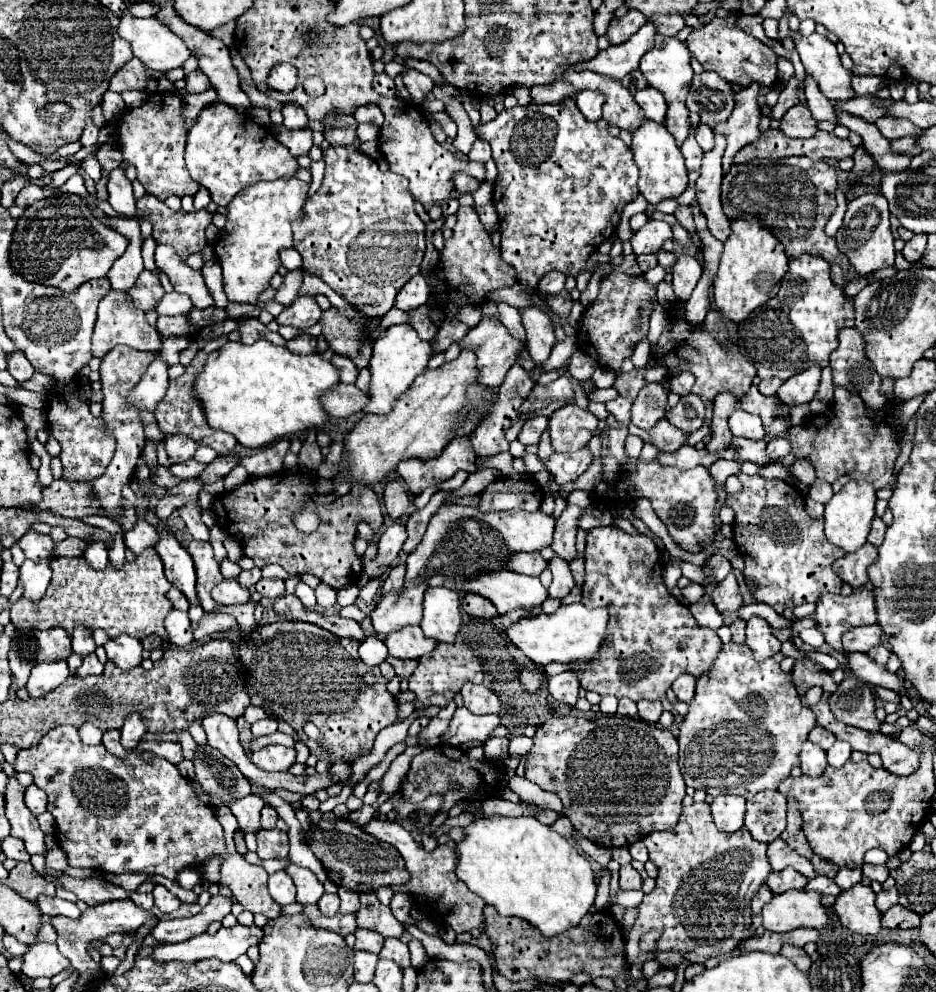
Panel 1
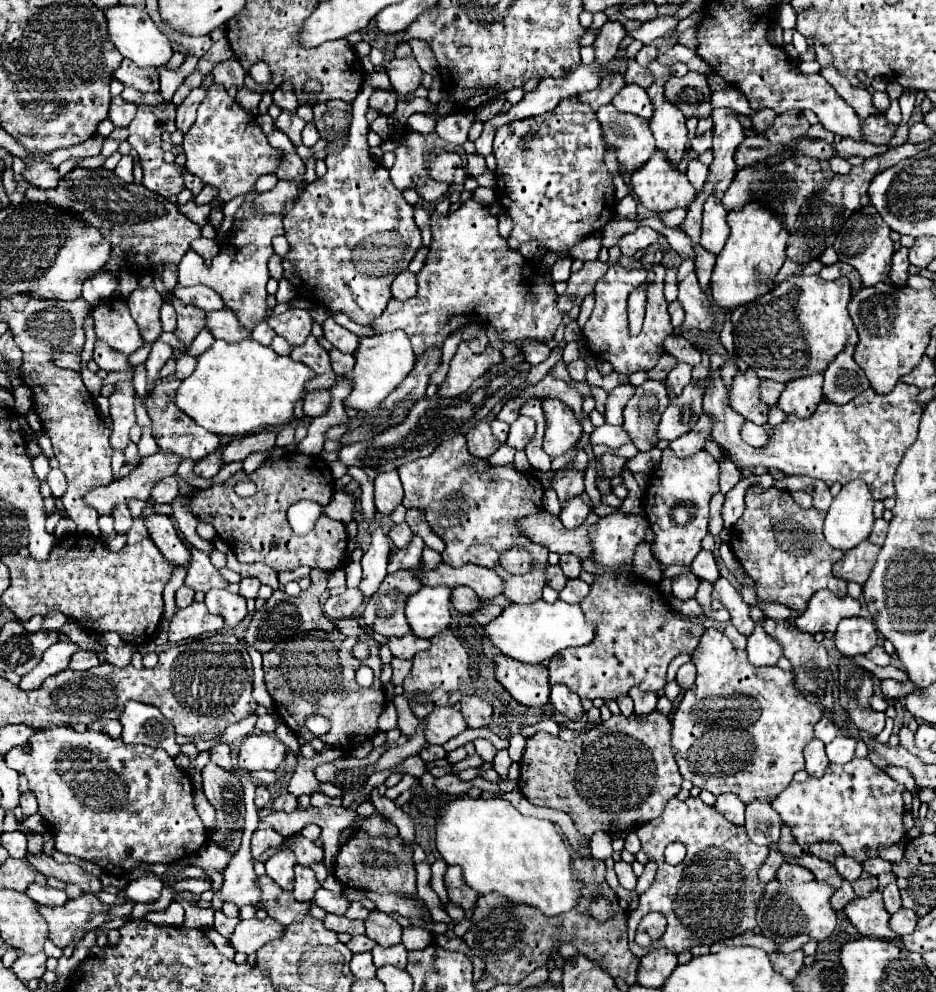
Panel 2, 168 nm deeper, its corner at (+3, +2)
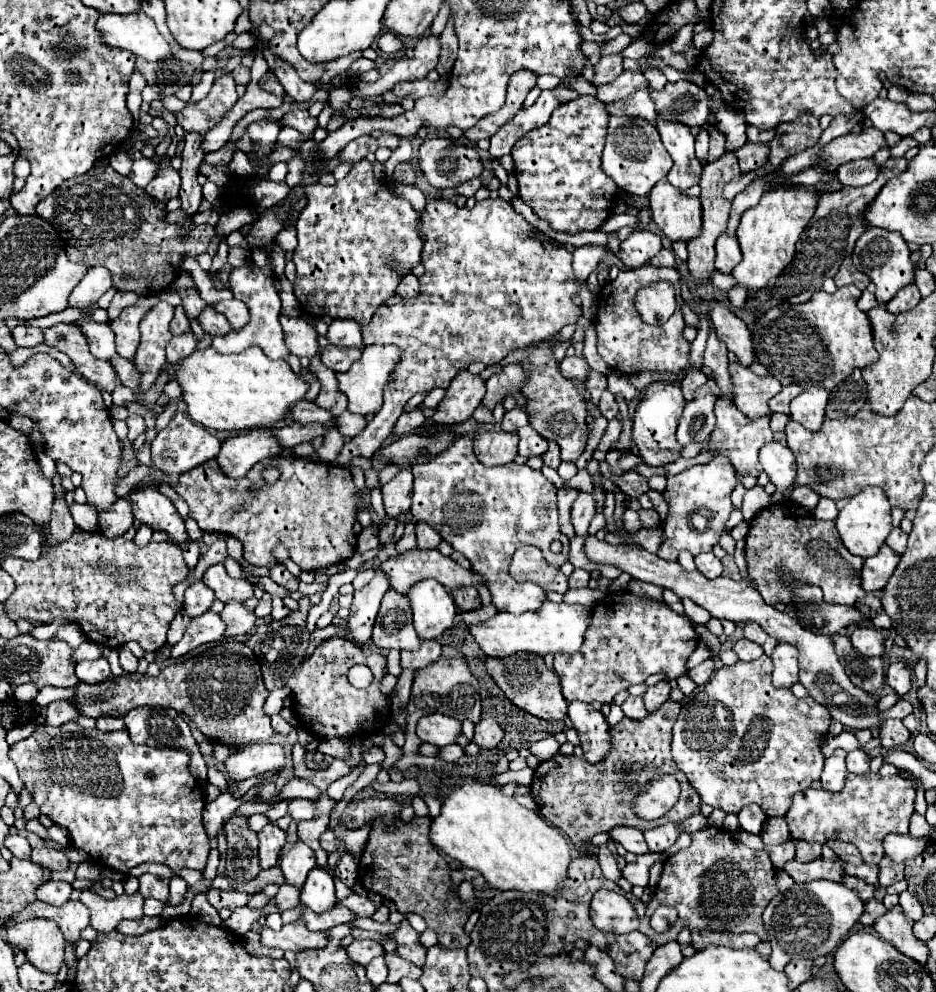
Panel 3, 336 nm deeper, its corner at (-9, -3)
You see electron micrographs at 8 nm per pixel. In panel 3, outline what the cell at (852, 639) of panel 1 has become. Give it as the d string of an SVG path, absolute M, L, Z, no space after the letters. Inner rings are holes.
M857 627L851 633L851 643L865 657L881 657L885 651L885 637L875 627Z

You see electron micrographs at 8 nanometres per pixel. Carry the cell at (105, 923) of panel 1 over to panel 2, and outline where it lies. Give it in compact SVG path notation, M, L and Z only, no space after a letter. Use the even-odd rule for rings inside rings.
M81 894L75 900L69 900L65 906L45 908L39 906L39 912L49 924L49 936L55 946L64 949L75 942L75 932L85 928L85 922L93 920L99 914L107 914L109 904L103 904L93 894Z

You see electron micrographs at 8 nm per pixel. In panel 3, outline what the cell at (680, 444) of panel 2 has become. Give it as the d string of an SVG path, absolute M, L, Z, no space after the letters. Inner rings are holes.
M717 399L715 403L715 409L717 409L717 427L715 431L711 433L711 439L709 439L709 445L705 447L705 451L719 451L721 455L729 457L735 471L741 473L741 475L753 475L757 477L763 467L759 463L759 449L773 441L773 431L769 429L769 417L761 417L761 419L745 419L745 415L741 415L741 411L737 411L735 403L731 399Z

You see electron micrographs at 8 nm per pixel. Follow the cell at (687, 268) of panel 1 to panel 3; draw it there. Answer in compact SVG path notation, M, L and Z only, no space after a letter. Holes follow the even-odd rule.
M709 301L711 311L709 317L717 329L717 339L721 339L729 351L737 355L737 361L745 367L751 367L755 363L753 355L753 343L751 343L751 331L747 329L745 321L741 321L735 313L731 313L725 303L721 301Z

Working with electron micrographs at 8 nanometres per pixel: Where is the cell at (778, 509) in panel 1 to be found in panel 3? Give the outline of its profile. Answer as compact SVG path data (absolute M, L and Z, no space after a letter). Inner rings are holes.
M781 501L759 511L749 525L745 557L749 565L749 577L755 583L755 589L761 593L765 603L791 603L789 587L779 579L777 567L781 565L793 579L801 579L809 585L823 589L827 603L843 603L859 609L865 619L873 619L881 607L879 591L869 593L861 587L861 569L863 559L851 555L835 529L833 521L817 521L811 511L799 507L795 501Z

